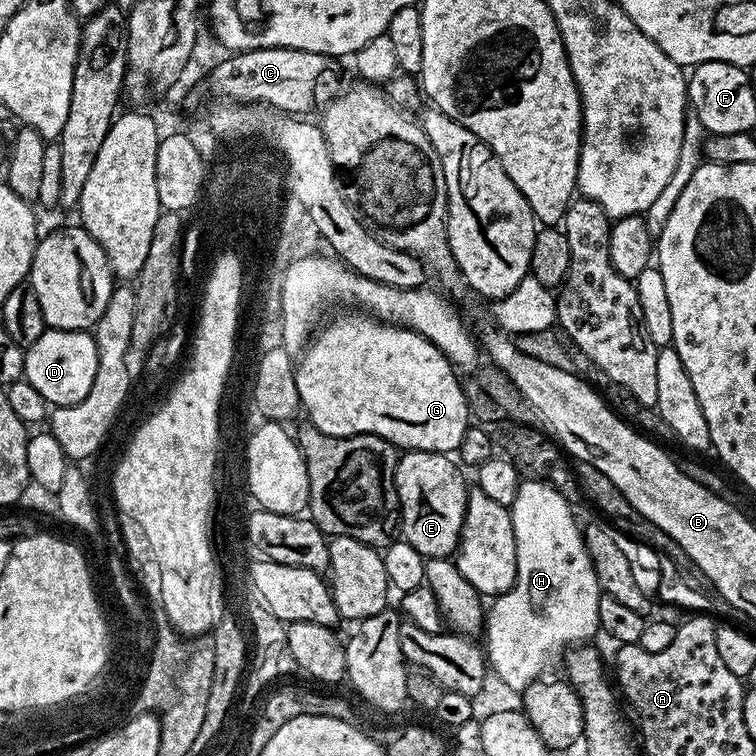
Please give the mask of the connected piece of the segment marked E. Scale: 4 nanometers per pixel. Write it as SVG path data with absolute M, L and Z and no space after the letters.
M408 450L397 459L396 493L400 499L398 528L402 539L425 558L443 560L451 557L460 547L470 491L463 471L465 469L451 455L443 452Z

